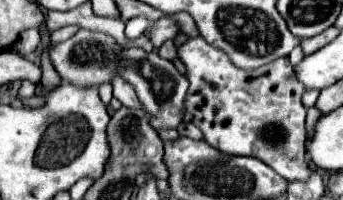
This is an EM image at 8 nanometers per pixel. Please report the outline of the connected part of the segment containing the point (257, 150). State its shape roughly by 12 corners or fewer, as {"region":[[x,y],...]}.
{"region":[[202,38],[178,48],[204,142],[310,176],[306,88],[288,58],[238,70]]}

